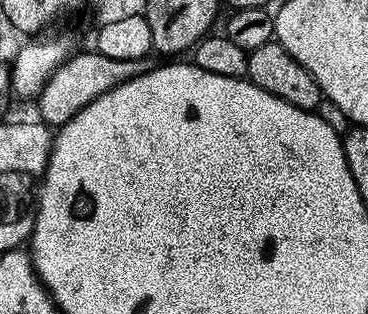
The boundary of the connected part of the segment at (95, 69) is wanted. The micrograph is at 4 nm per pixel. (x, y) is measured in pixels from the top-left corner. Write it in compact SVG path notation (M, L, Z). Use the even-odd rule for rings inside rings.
M96 50L90 52L74 51L51 74L51 78L43 86L41 93L35 97L35 104L41 111L40 119L48 124L50 129L56 130L71 122L79 110L91 106L95 98L101 97L107 90L129 81L133 77L149 72L153 67L152 61L143 59L115 59Z

